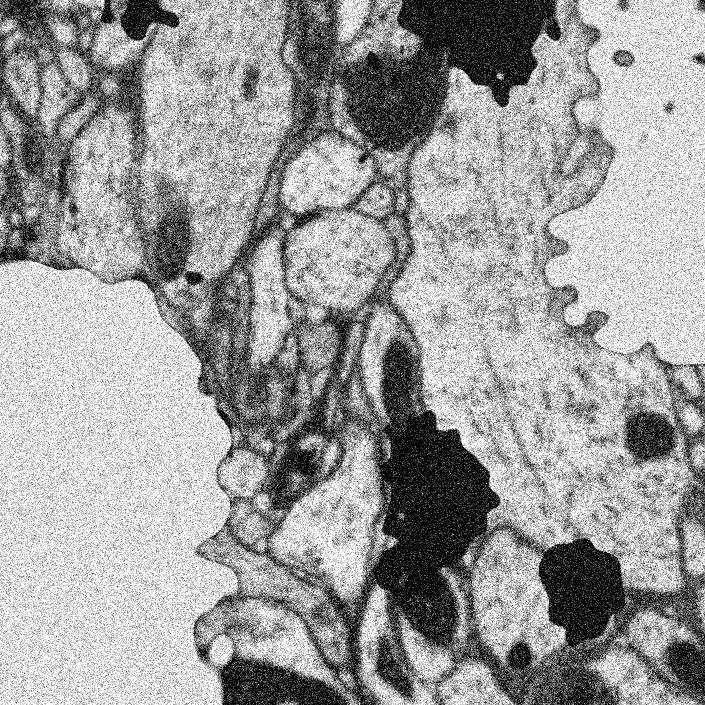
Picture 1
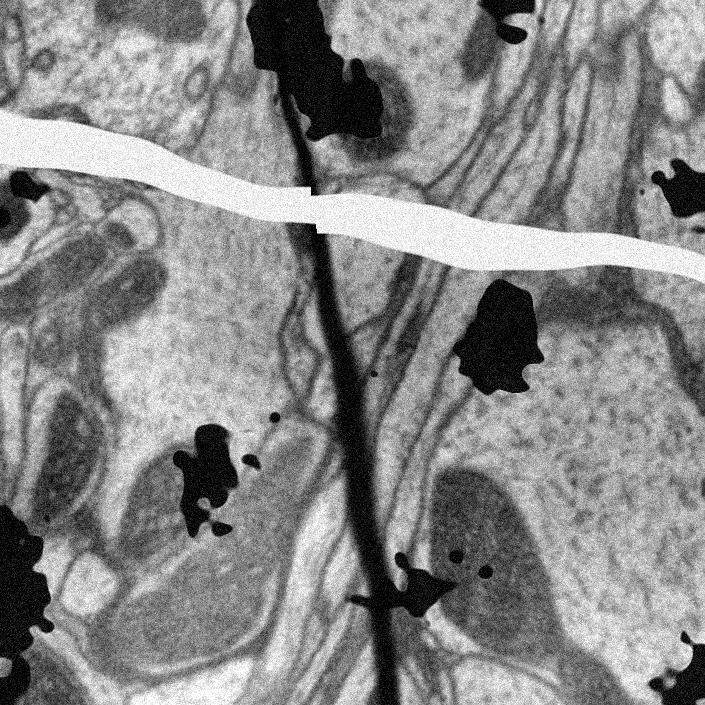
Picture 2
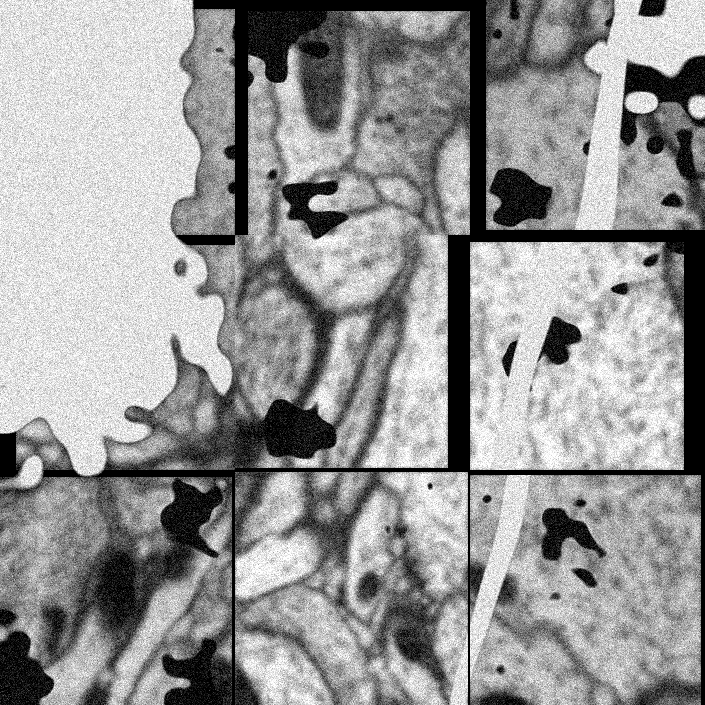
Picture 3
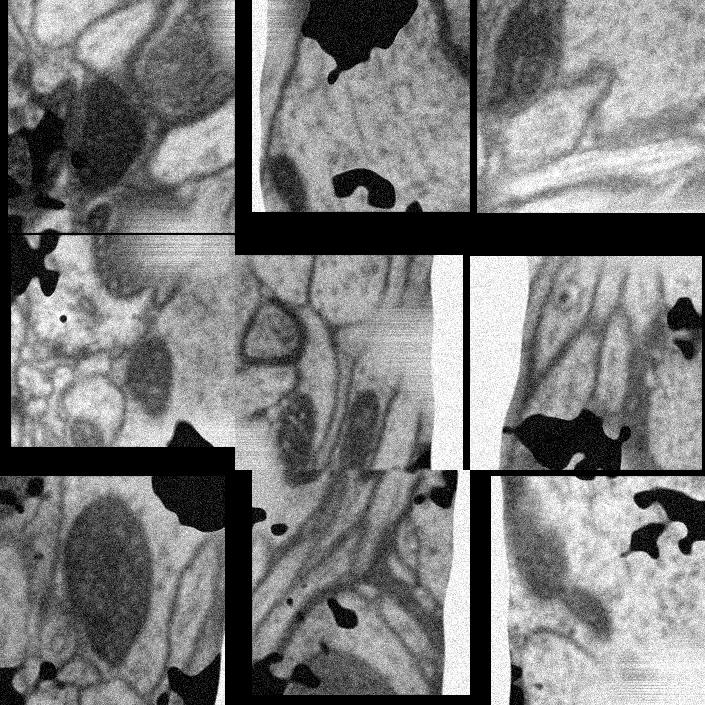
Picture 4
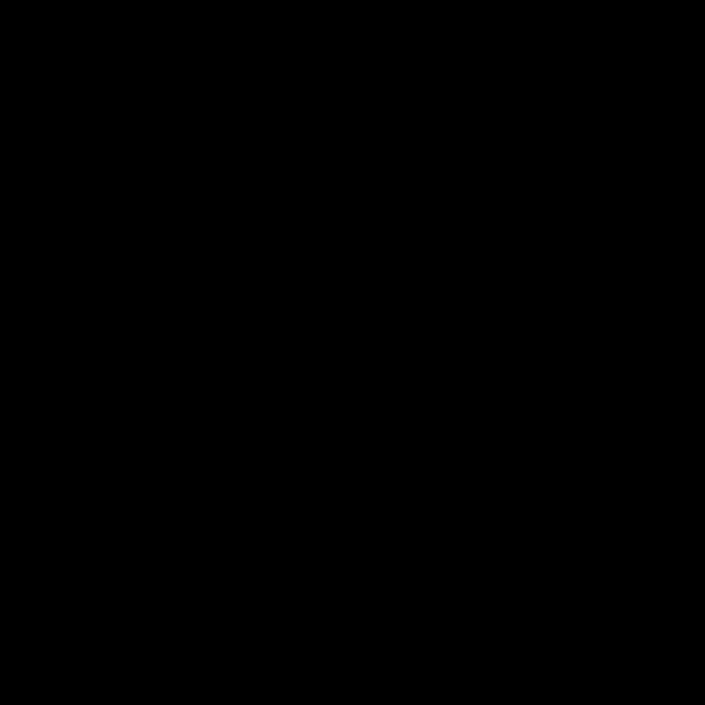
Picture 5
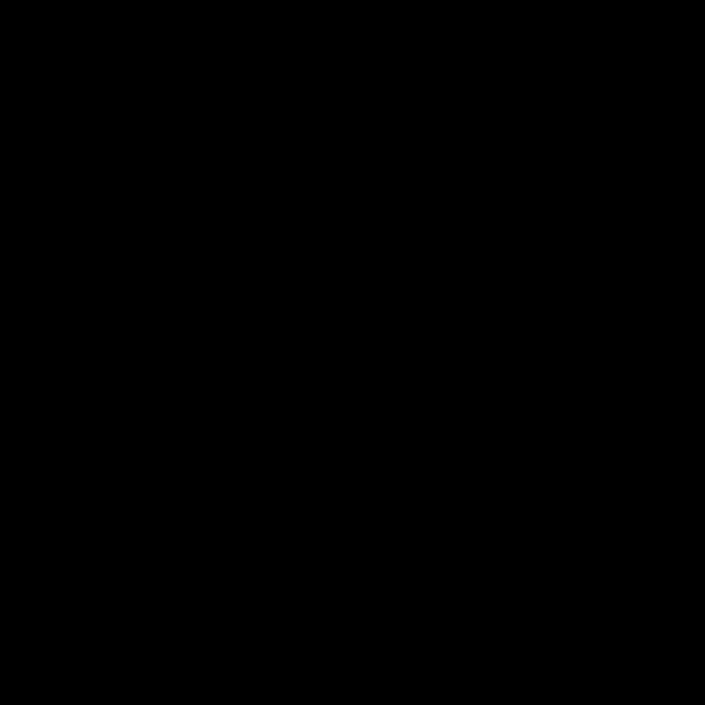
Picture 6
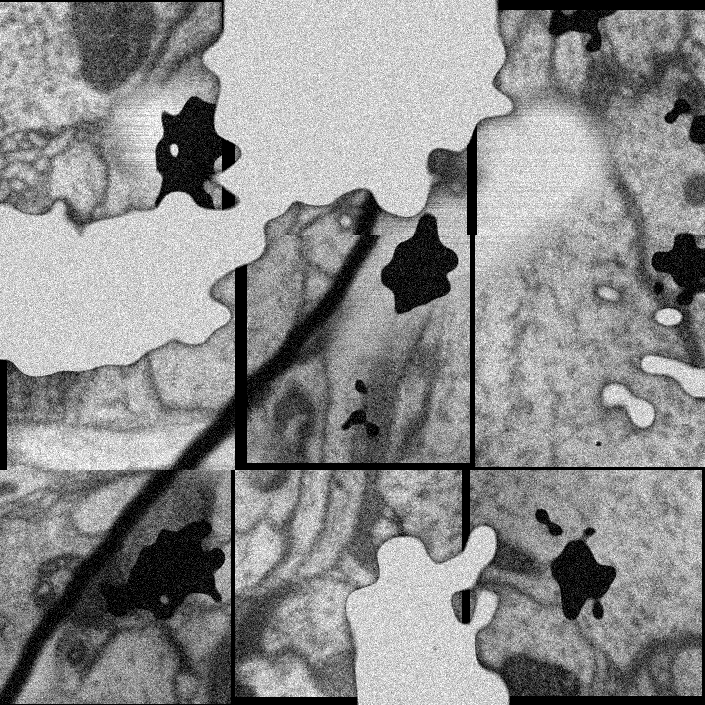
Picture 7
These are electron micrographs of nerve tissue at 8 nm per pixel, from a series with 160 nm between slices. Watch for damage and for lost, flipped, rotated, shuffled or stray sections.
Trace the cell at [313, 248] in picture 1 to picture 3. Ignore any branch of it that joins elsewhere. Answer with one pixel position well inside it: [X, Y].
[348, 241]

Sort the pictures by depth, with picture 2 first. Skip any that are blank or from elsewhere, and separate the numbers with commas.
2, 4, 7, 3, 1

